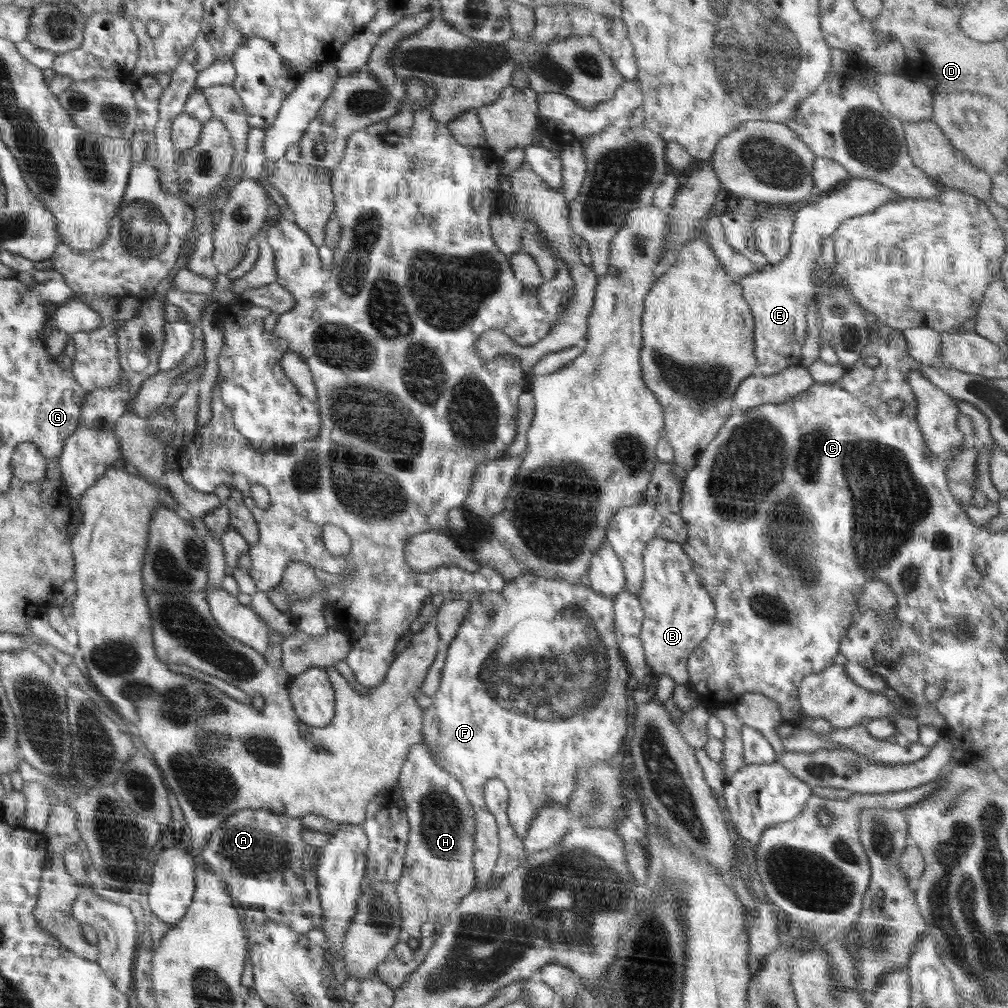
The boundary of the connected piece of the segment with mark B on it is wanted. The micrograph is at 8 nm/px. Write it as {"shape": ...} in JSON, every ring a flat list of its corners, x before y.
{"shape":[[653,538,645,546,642,556,643,585,637,597,644,615,639,637,645,661,654,674,666,674,676,685,686,685,689,682,688,657,707,637,715,621,712,597,693,570,692,559,686,555,681,543]]}

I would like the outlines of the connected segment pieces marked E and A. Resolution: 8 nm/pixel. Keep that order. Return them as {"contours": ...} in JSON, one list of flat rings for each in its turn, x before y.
{"contours":[[[851,178,833,191,823,193,819,198,810,199,803,203,804,207,795,212,796,218,794,218,794,227,791,234,791,247,780,264,770,266,764,270,757,270,754,274,736,278,736,283,742,287,744,298,755,320,754,352,757,365,753,370,754,376,770,376,789,366,798,365,801,361,801,348,809,333,807,310,809,304,815,300,815,292,817,291,813,281,813,270,815,270,815,265,821,256,822,239,833,233,844,219,873,213,880,206,893,199,898,199,898,197,900,196,896,192,876,181]],[[264,809,239,810,212,832,198,861,222,878,237,905,258,909,268,919,284,924,298,934,306,934,324,926,324,913,320,907,317,873,311,870,320,849,302,841,301,832,304,830,298,818]]]}

